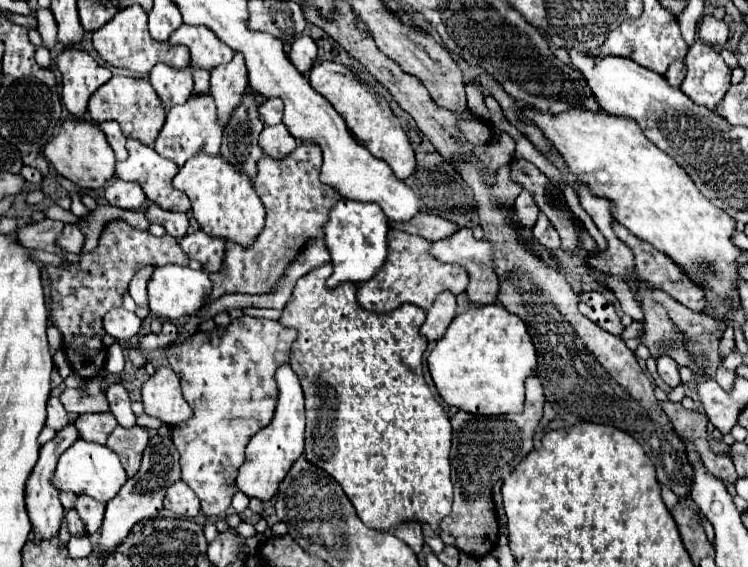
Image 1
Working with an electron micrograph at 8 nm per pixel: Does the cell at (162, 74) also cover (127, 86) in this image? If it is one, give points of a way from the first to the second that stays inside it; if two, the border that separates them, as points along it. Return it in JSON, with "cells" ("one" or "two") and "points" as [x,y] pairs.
{"cells":"two","points":[[148,78],[149,83],[152,84],[158,98],[160,98],[162,106],[167,111]]}

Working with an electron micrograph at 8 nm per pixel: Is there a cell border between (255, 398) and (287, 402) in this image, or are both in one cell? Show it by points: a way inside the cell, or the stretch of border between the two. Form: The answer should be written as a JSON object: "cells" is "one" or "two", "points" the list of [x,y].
{"cells":"two","points":[[237,476],[240,466],[244,463],[245,449],[253,433],[264,428],[273,418],[277,400],[276,370],[278,366],[289,363]]}

